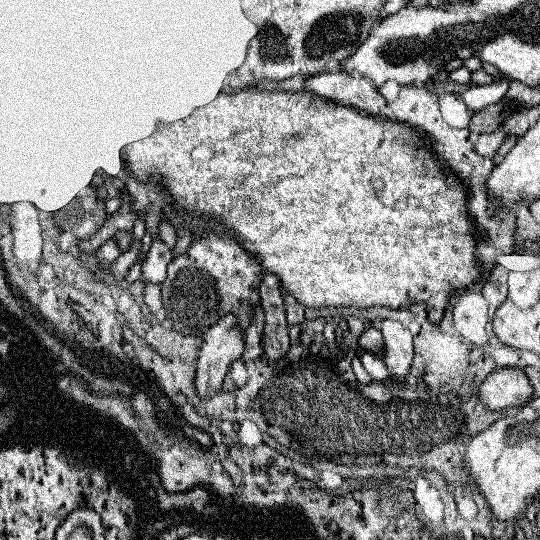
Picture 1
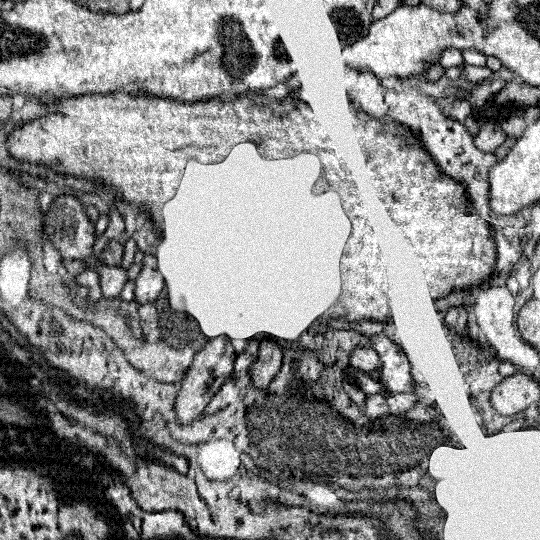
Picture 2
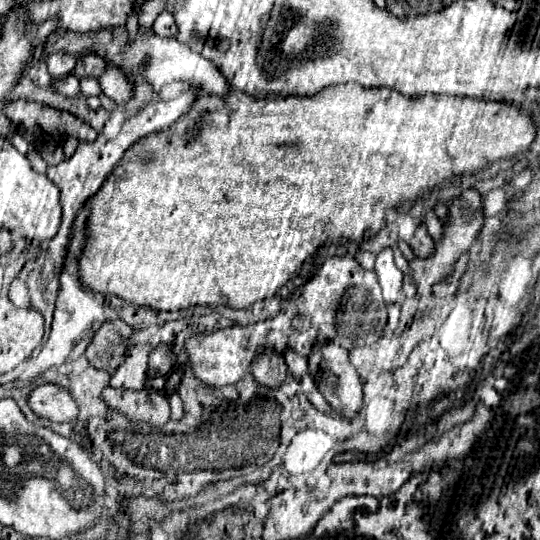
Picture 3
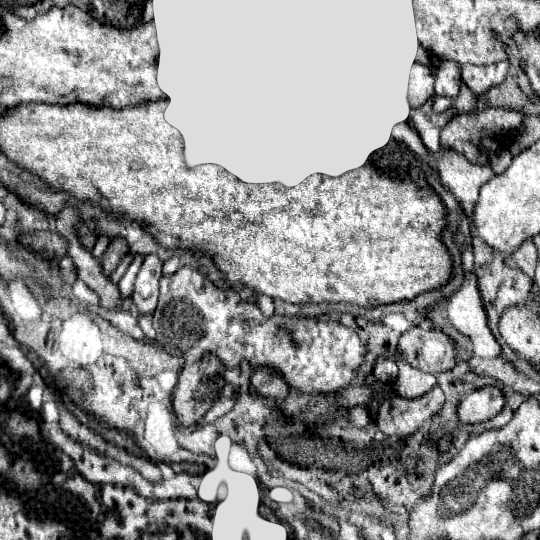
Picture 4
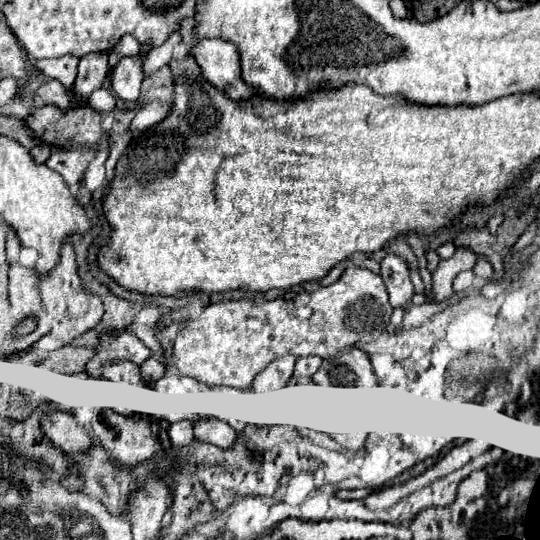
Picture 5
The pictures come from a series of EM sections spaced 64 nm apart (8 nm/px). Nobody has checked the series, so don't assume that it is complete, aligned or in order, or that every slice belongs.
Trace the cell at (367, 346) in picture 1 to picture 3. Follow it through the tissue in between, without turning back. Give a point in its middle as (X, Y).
(161, 362)

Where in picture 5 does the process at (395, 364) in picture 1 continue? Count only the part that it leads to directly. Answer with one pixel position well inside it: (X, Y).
(126, 376)

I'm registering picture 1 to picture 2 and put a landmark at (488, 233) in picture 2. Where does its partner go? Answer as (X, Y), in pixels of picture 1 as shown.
(460, 237)

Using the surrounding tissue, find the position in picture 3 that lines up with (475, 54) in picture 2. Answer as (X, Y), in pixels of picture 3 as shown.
(60, 64)

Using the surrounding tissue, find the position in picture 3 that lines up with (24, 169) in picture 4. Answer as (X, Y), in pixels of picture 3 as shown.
(513, 165)

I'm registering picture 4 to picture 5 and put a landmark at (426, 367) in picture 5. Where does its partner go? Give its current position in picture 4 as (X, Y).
(117, 386)

